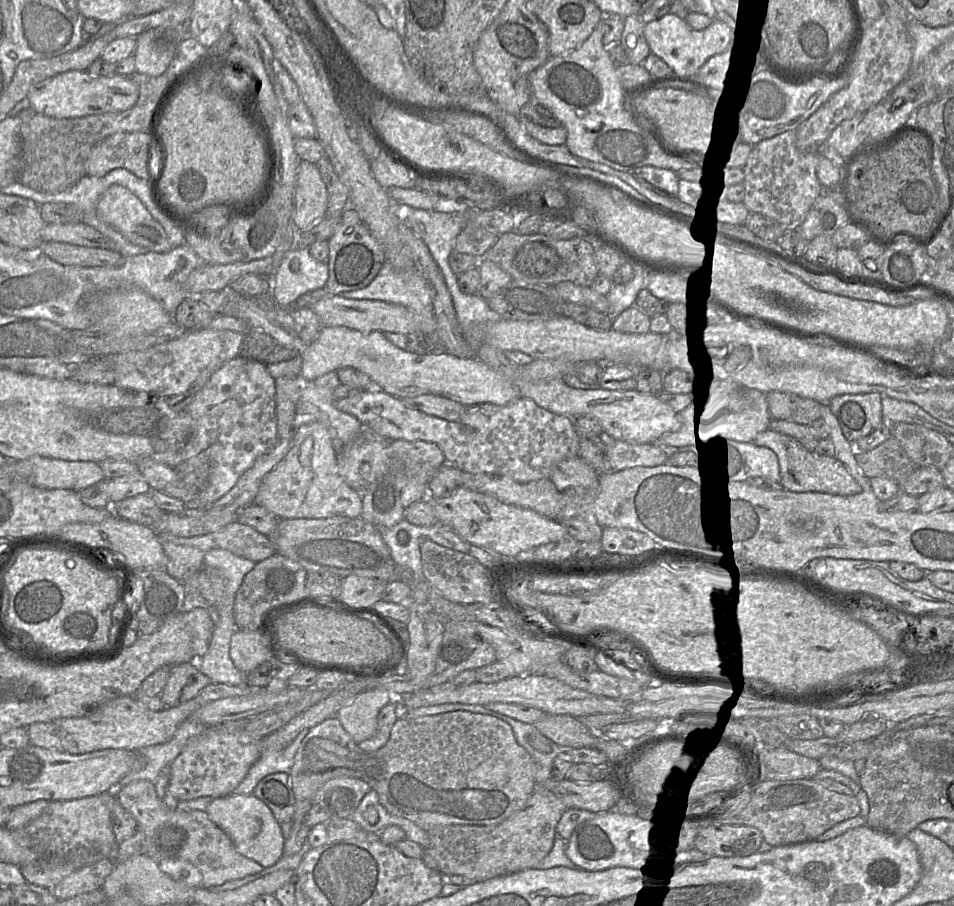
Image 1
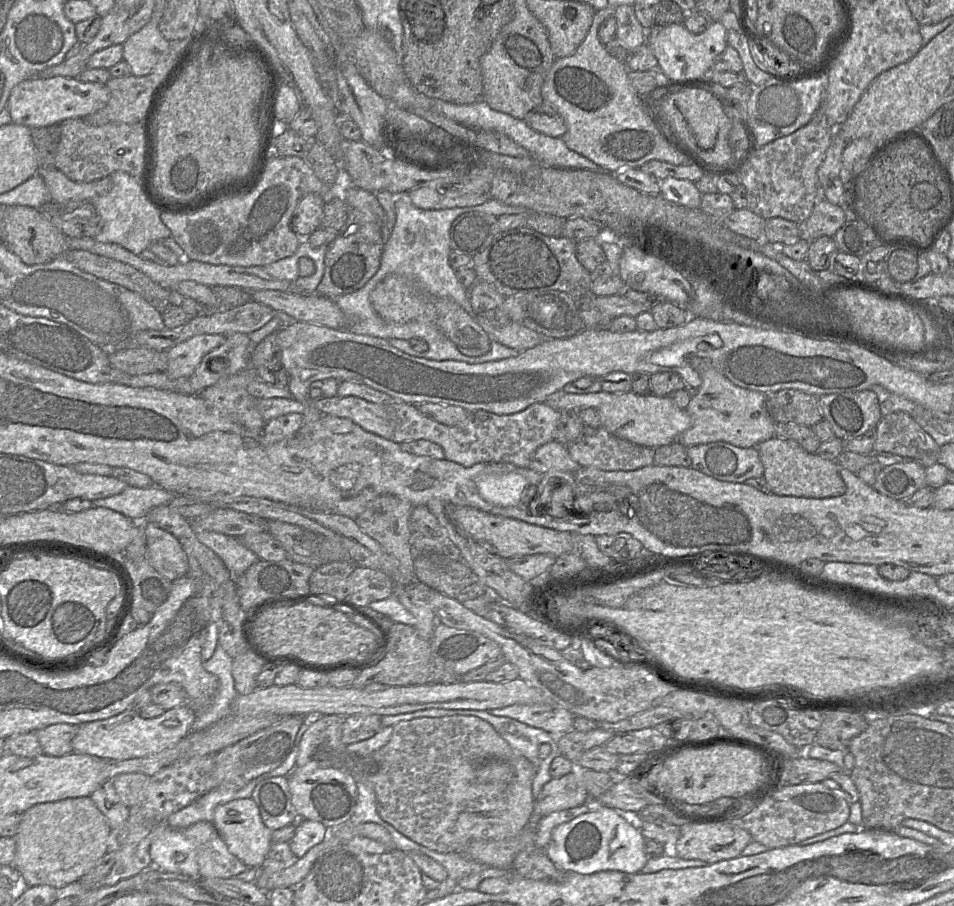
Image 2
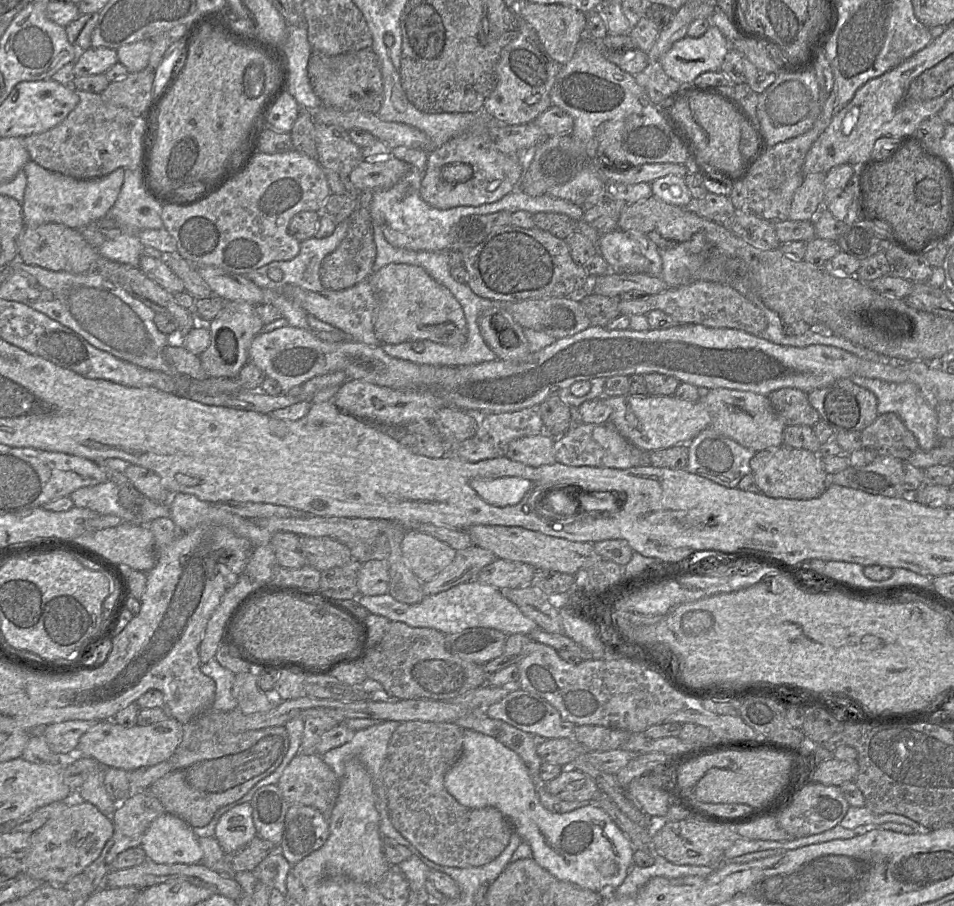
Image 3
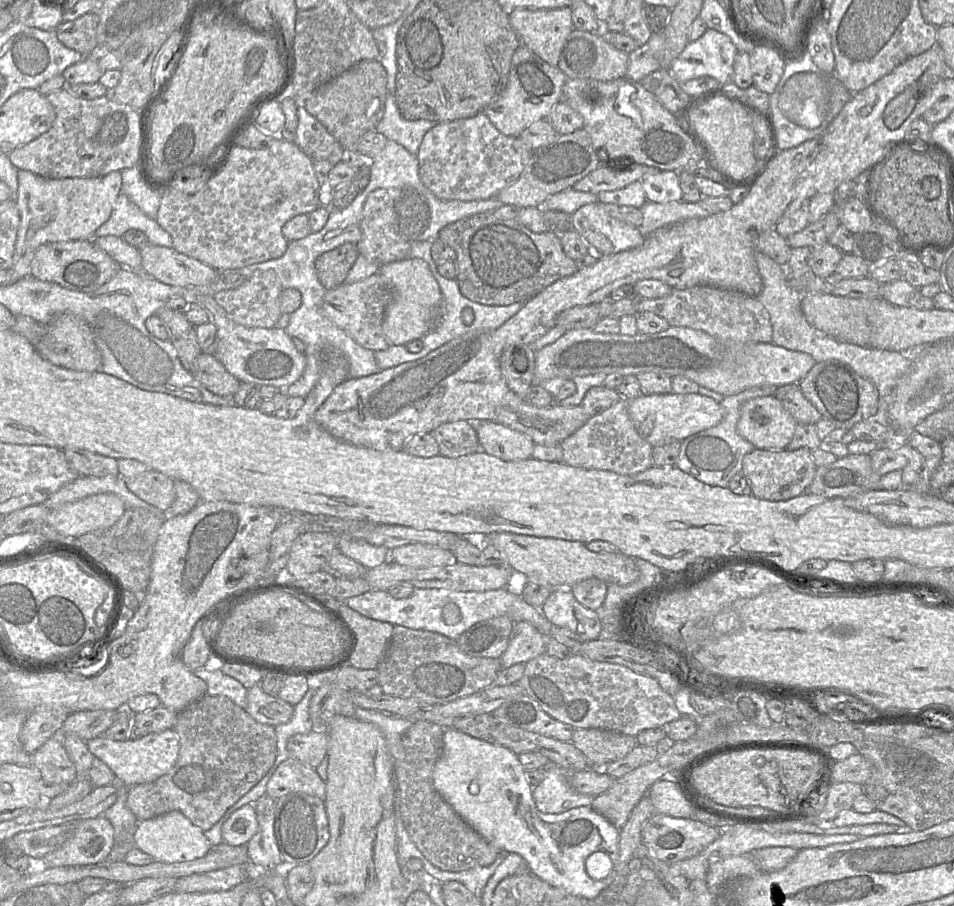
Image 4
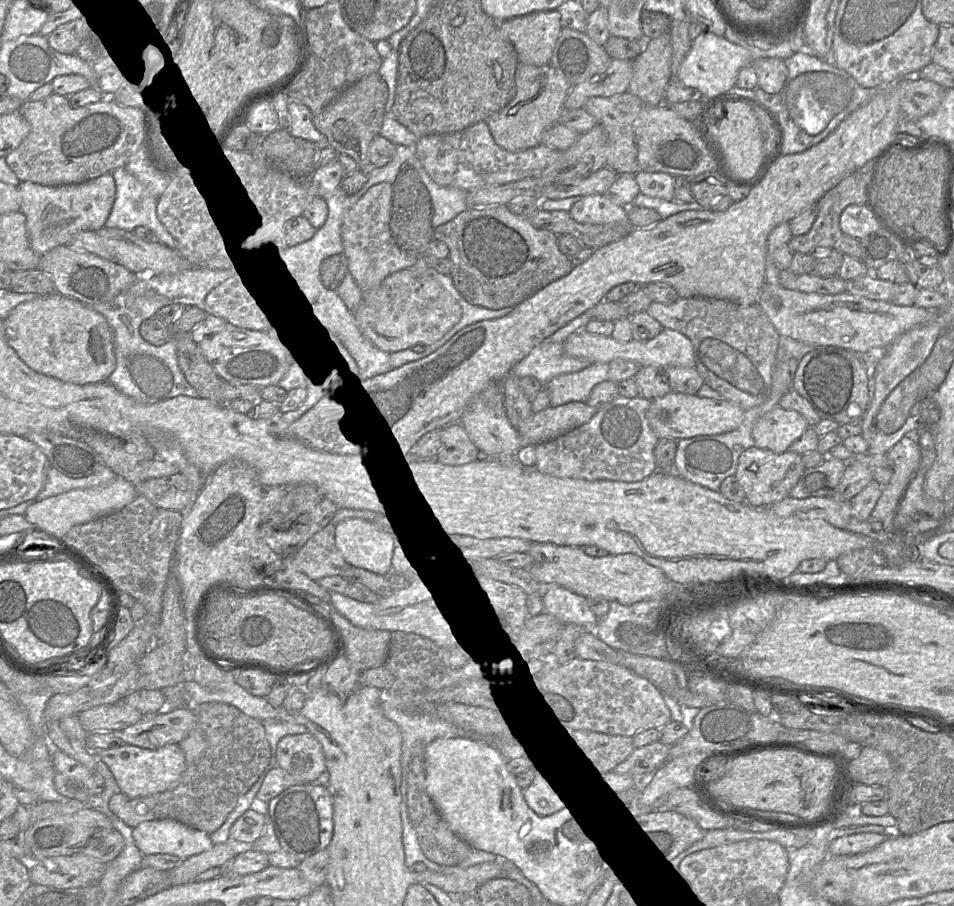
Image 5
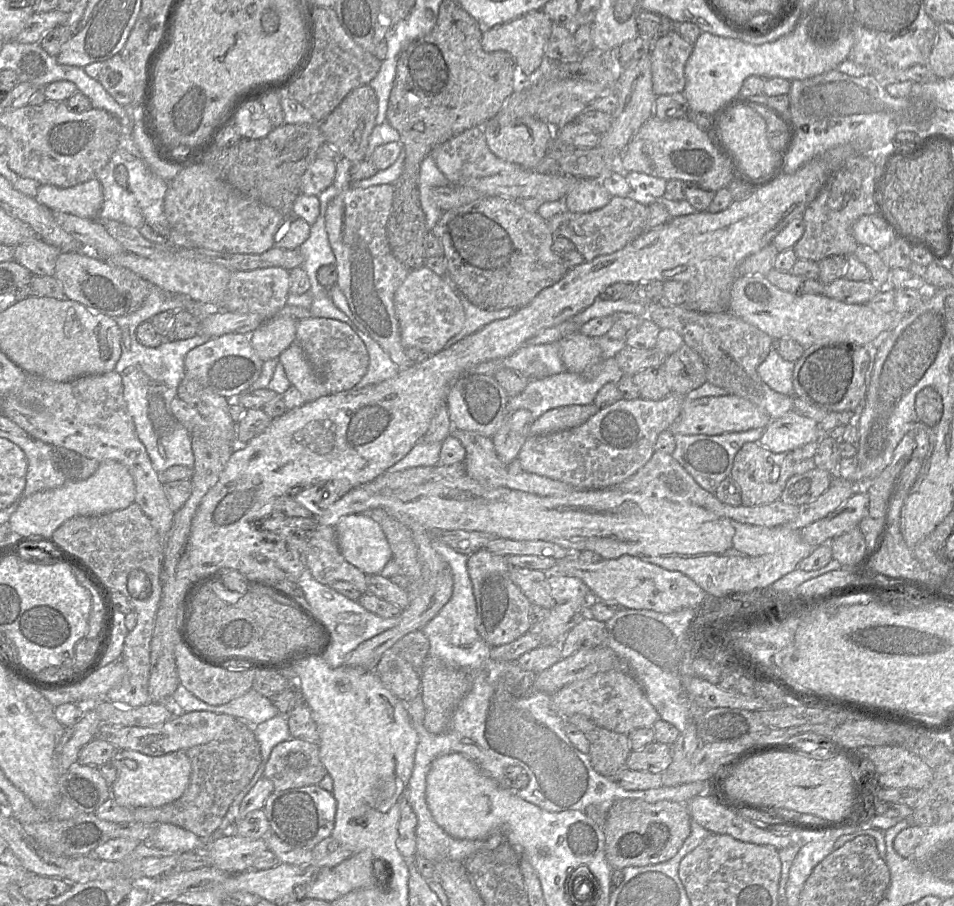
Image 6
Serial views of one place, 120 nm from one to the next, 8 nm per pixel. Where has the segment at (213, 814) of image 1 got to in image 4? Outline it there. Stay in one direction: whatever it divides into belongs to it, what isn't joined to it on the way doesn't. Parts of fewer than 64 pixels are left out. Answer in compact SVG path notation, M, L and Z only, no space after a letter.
M246 804L231 814L222 827L224 843L232 846L247 846L258 830L254 804Z

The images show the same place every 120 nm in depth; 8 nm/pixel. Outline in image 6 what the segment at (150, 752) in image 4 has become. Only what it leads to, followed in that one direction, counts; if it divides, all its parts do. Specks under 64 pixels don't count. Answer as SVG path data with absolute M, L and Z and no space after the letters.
M116 749L110 760L116 768L117 777L110 788L110 797L121 806L135 807L160 807L179 799L185 792L191 775L191 763L185 751L179 750L161 756L148 756L128 749Z

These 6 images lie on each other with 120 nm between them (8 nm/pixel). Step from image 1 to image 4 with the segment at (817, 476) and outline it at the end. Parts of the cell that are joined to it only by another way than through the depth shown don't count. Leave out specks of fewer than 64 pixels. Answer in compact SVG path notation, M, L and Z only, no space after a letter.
M755 448L743 457L741 473L747 479L754 497L768 501L786 501L807 491L814 479L816 469L817 466L808 448L799 448L794 451Z

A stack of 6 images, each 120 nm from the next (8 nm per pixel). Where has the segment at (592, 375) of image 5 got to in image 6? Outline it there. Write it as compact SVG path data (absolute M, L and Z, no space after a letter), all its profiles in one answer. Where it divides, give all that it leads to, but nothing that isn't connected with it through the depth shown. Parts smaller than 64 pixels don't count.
M615 357L601 362L601 371L593 379L584 378L582 374L564 371L562 373L547 376L543 379L531 379L526 388L518 395L509 397L506 405L506 414L519 409L526 409L531 412L534 419L537 419L547 411L568 405L592 404L598 391L606 383L616 383L624 375L619 368Z

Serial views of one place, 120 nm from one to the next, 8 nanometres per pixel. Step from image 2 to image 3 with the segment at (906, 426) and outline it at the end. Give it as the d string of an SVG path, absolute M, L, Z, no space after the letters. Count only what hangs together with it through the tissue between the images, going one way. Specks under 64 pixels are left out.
M895 413L878 415L872 424L861 432L862 446L887 450L909 450L915 452L919 444L915 436L906 428L901 418Z

